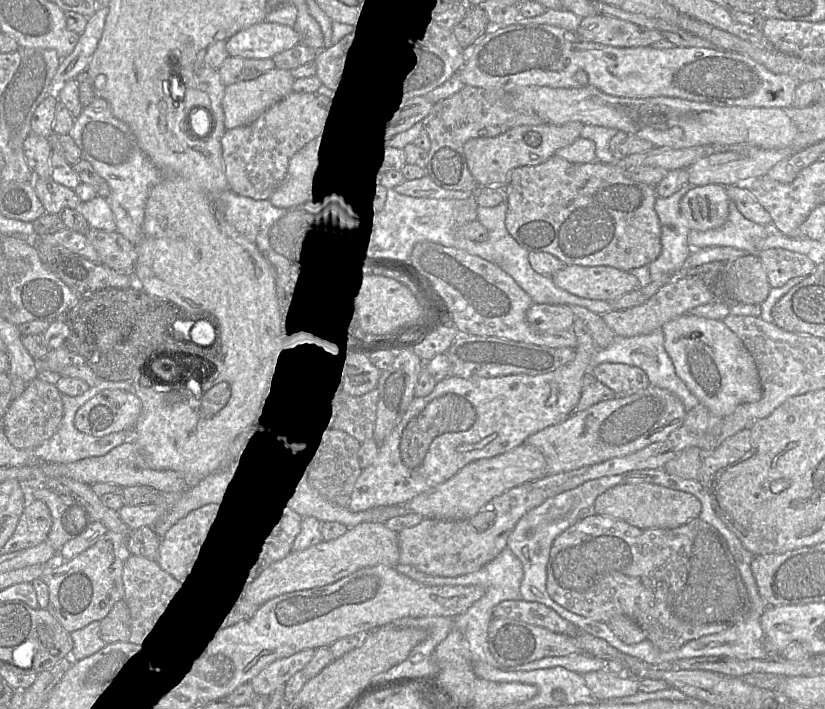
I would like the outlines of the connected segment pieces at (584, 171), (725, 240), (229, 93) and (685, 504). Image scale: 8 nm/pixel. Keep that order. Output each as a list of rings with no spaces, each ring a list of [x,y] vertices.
[[[554,154],[541,164],[520,166],[513,169],[510,173],[508,184],[506,185],[506,192],[506,202],[508,204],[505,217],[506,230],[528,251],[550,253],[560,259],[565,265],[611,266],[623,271],[649,265],[661,253],[661,225],[654,208],[657,199],[655,187],[630,179],[625,174],[625,170],[618,165],[605,164],[599,161],[573,163]]]
[[[731,200],[728,208],[728,219],[721,227],[705,231],[690,231],[688,235],[690,248],[697,250],[710,247],[733,247],[751,255],[760,255],[761,240],[769,234],[769,231],[777,231],[773,223],[766,227],[748,220]]]
[[[276,67],[253,80],[227,86],[222,99],[225,129],[230,130],[251,124],[268,108],[291,93],[294,81],[295,78],[291,75],[290,70]]]
[[[651,483],[621,484],[599,495],[594,503],[596,514],[610,516],[641,529],[672,529],[682,526],[700,515],[701,503],[693,494]]]

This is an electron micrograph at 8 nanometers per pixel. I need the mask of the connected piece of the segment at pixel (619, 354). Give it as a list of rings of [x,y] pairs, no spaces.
[[[656,329],[649,334],[633,337],[615,335],[609,346],[596,348],[590,360],[590,370],[602,363],[622,363],[641,368],[646,373],[650,385],[667,389],[676,395],[682,401],[687,412],[699,403],[685,383],[677,376],[674,365],[664,346],[662,329]]]

